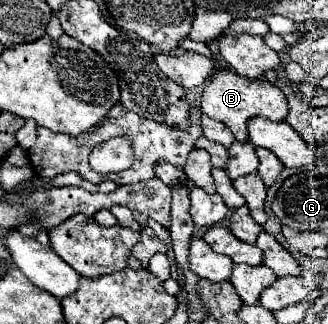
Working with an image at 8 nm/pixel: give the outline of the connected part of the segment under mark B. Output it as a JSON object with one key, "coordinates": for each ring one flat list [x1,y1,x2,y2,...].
{"coordinates":[[229,68,217,70,213,78,205,84,201,96,201,112,213,120,219,120,231,128,237,140,247,140,247,120,253,116,265,116,273,122,285,120,289,106,285,94,265,78,239,76]]}

